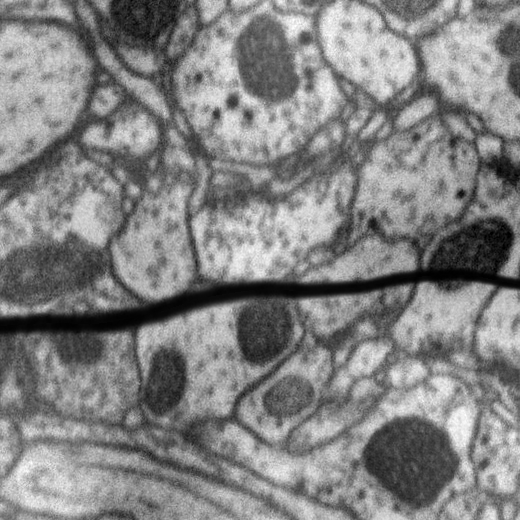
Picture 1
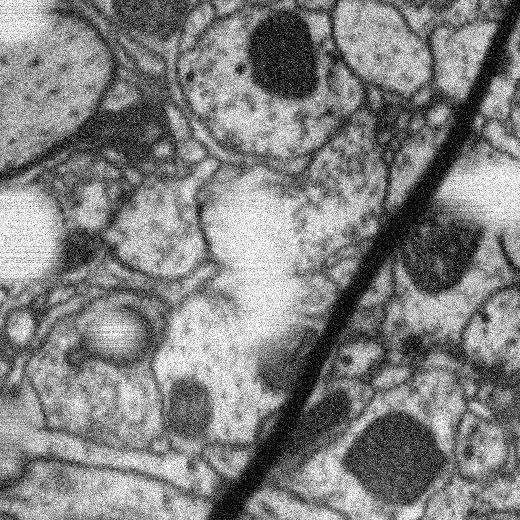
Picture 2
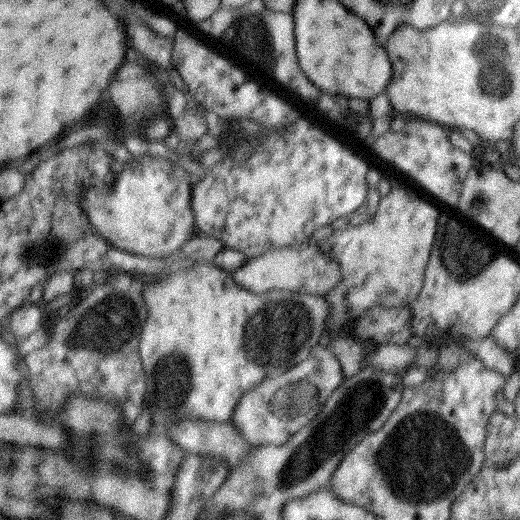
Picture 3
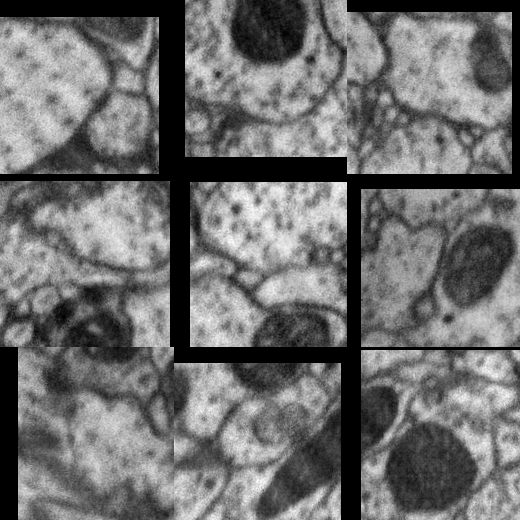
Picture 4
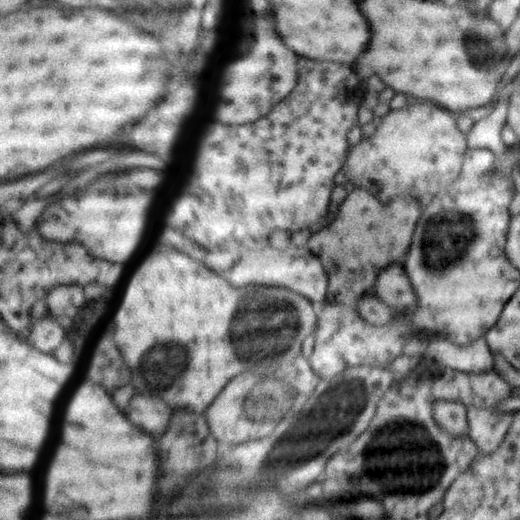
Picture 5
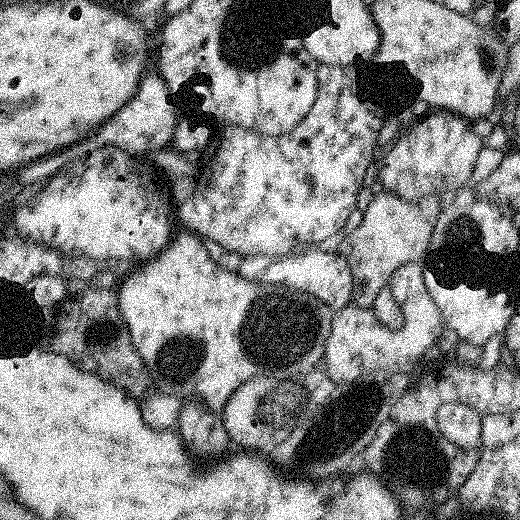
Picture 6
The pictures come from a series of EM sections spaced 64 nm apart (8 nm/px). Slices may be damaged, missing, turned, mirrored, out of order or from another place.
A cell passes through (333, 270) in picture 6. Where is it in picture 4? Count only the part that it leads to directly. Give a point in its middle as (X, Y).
(326, 286)

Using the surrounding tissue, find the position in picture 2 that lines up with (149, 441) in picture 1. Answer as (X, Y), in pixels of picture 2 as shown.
(177, 469)

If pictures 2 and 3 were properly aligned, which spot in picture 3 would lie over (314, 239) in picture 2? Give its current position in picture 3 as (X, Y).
(301, 212)

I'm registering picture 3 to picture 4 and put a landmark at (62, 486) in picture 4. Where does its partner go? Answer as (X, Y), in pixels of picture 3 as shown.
(48, 481)

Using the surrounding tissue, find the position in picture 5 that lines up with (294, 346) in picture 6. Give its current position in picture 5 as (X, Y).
(280, 341)

